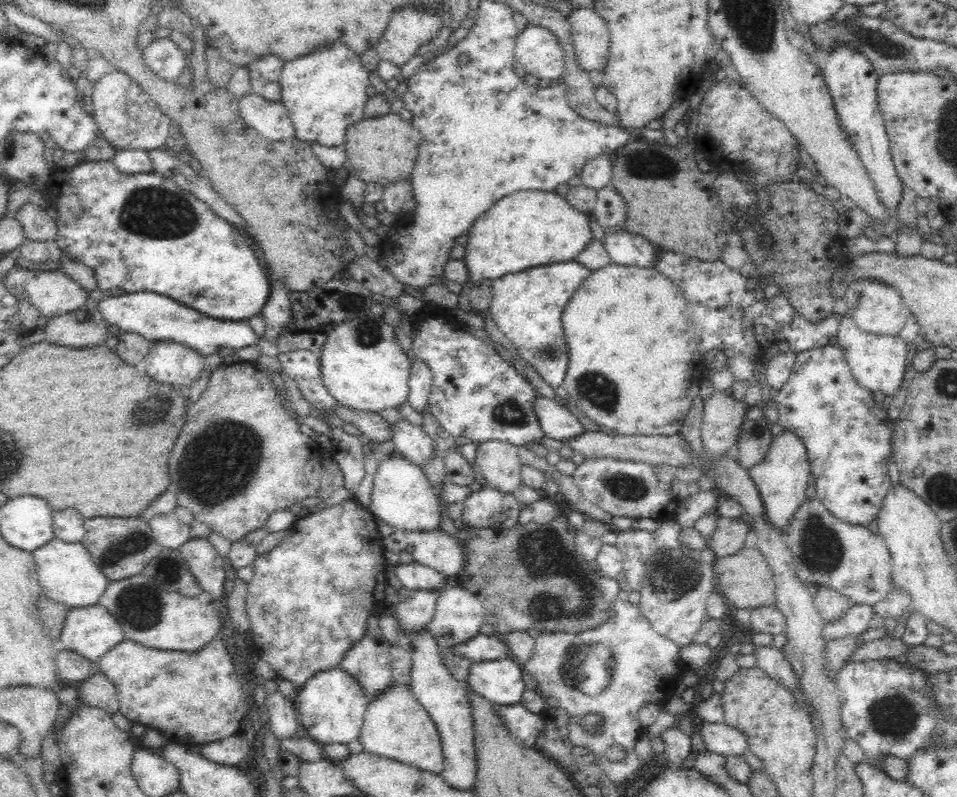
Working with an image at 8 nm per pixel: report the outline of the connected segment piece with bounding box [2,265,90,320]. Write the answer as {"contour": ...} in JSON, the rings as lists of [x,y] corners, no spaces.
{"contour":[[[18,266],[11,268],[2,280],[5,287],[17,297],[28,299],[41,312],[41,319],[60,316],[66,312],[72,312],[84,305],[90,292],[84,290],[74,279],[57,270],[36,271],[36,269],[24,269]]]}

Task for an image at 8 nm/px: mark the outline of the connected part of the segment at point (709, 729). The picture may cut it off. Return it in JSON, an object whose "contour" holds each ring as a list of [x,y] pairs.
{"contour":[[[702,723],[698,728],[705,749],[722,756],[740,756],[748,750],[746,737],[735,728],[722,723]]]}

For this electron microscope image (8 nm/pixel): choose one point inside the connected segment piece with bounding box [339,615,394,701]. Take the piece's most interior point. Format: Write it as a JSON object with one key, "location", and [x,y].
{"location":[368,661]}

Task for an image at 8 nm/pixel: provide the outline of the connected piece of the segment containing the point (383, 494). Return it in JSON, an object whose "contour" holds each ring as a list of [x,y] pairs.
{"contour":[[[396,453],[380,457],[377,465],[372,503],[367,507],[369,512],[393,528],[402,528],[409,532],[438,530],[443,501],[438,491],[430,485],[421,466]]]}

